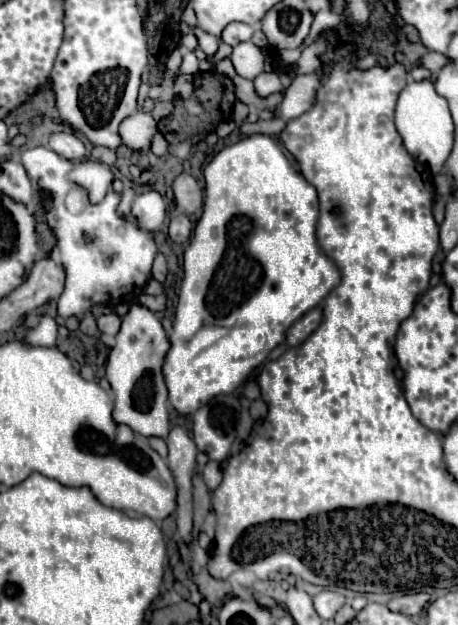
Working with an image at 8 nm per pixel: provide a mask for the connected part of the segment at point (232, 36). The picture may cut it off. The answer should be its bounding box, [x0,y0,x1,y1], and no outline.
[221,23,253,45]

